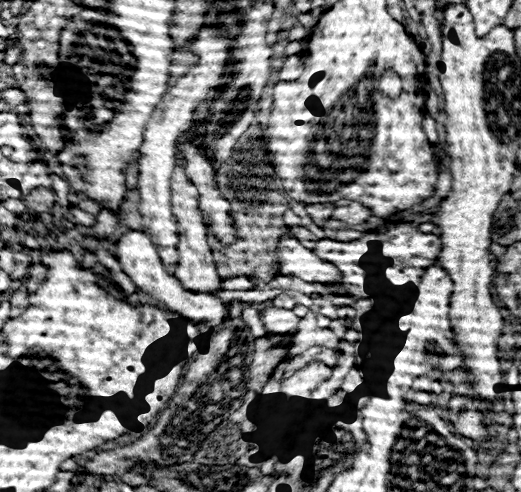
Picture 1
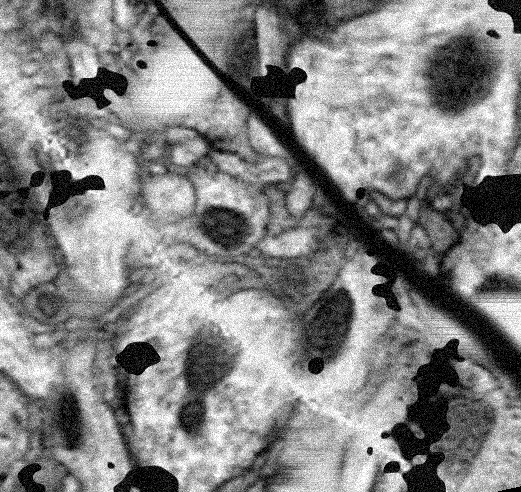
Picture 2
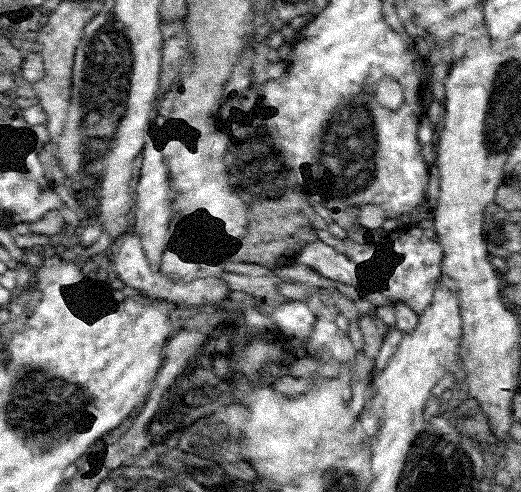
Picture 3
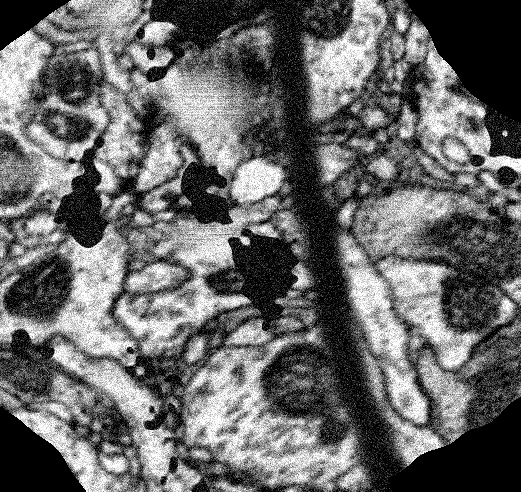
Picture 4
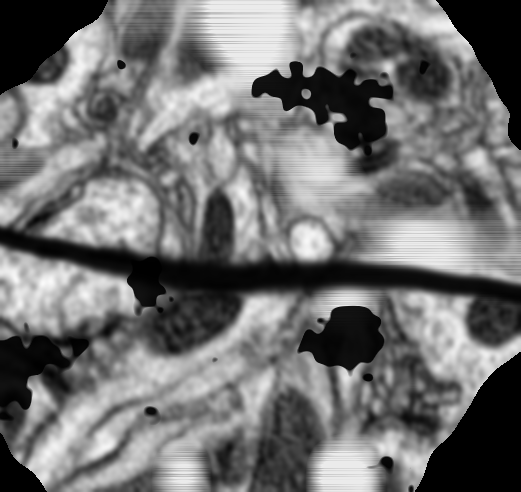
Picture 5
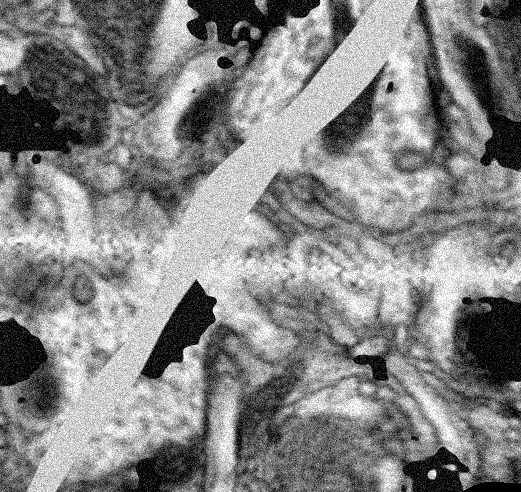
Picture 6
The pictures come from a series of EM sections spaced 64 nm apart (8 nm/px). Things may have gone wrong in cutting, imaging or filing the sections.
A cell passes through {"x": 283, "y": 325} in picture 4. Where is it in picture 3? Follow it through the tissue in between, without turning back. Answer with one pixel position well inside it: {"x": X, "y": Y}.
{"x": 344, "y": 219}

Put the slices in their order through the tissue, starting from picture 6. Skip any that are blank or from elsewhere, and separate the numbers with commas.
6, 2, 5, 4, 1, 3

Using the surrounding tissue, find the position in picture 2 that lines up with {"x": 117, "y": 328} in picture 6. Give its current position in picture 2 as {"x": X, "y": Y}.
{"x": 357, "y": 141}

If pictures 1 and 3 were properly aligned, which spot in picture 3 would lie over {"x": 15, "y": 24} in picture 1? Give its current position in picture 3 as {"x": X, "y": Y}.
{"x": 33, "y": 38}

